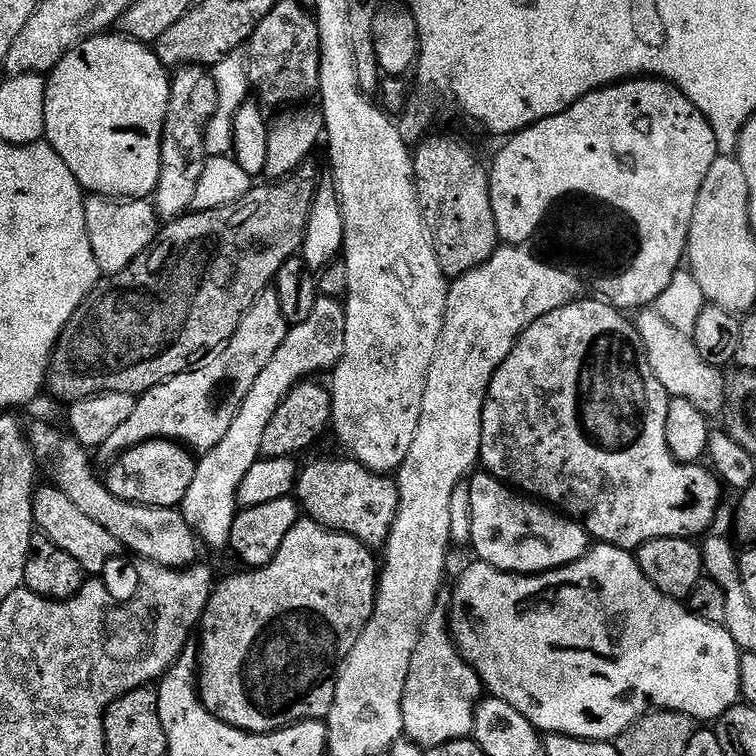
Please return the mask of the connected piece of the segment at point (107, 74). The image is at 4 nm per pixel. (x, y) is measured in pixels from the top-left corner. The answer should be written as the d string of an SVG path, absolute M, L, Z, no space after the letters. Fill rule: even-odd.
M101 34L83 40L47 73L44 134L58 158L70 166L70 174L74 174L85 193L142 200L151 197L158 186L172 82L169 69L149 45L123 34L112 35Z

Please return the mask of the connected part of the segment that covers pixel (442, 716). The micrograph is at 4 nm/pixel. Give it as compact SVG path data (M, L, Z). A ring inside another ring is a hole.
M438 606L430 618L426 618L418 650L414 650L414 658L410 658L410 674L406 674L402 694L404 736L423 750L446 742L467 740L474 730L476 705L481 699L480 675L461 656L452 639L449 609Z

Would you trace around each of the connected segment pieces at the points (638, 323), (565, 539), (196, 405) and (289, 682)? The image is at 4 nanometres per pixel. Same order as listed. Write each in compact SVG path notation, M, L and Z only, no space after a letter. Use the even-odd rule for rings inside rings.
M640 310L635 313L634 327L640 337L640 347L653 374L662 382L664 392L669 397L690 402L709 418L719 417L724 411L726 376L723 371L705 362L694 346L691 335L674 330L662 314L654 310Z
M483 470L477 471L467 481L467 486L470 490L470 518L472 519L470 548L471 551L474 550L480 555L477 557L483 563L494 566L500 572L539 574L553 572L555 568L565 568L566 565L573 564L575 560L581 560L588 553L590 537L578 521L513 490L509 485L503 484L501 480Z
M275 287L264 288L262 294L258 294L258 298L254 298L250 310L246 310L238 330L228 339L228 343L215 353L214 358L209 359L199 370L178 374L174 378L154 386L149 392L143 393L136 401L134 414L130 414L130 419L122 426L118 426L118 431L110 434L110 438L106 438L104 445L98 449L98 456L101 456L104 462L111 462L128 448L138 446L147 440L159 439L174 440L177 444L183 444L185 448L196 454L214 450L214 446L218 446L218 442L222 442L222 438L226 438L226 430L230 430L230 422L234 422L246 394L250 394L250 386L254 386L254 382L257 380L258 374L262 374L266 362L270 362L270 358L274 358L274 350L278 350L278 346L282 346L289 327L288 320L282 314L282 306L278 302Z
M301 518L286 534L278 554L265 568L246 570L242 576L230 576L222 584L217 583L212 589L212 597L204 611L204 618L198 628L198 691L200 700L210 714L214 714L231 728L243 732L255 732L264 736L267 732L278 732L281 728L288 728L291 724L300 724L304 720L324 720L328 711L336 704L336 673L345 658L354 650L354 642L362 638L362 630L370 622L376 609L376 594L378 591L378 560L374 557L373 549L368 548L358 538L350 534L342 534L322 526L316 520Z

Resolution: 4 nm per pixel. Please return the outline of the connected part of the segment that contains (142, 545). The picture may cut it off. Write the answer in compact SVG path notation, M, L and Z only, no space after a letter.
M36 424L33 428L29 427L26 432L27 439L32 445L33 452L41 461L56 459L56 480L55 487L62 490L62 494L66 494L66 498L70 498L70 502L74 502L74 506L78 506L78 510L82 510L82 514L86 514L94 522L98 522L98 526L102 526L110 534L114 534L114 538L118 538L121 549L137 552L148 564L158 564L161 568L178 568L187 569L189 566L195 565L196 560L196 544L198 545L198 537L184 520L183 511L174 508L155 508L154 506L142 506L141 504L131 504L122 498L114 498L114 494L110 494L107 483L103 479L96 477L96 472L92 469L92 460L89 449L77 444L71 438L63 440L60 432L56 428L51 428L48 424Z

